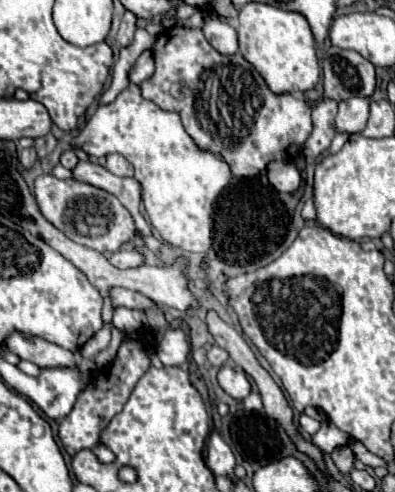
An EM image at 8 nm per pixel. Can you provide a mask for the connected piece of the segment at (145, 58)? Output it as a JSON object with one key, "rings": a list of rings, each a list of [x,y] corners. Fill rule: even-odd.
{"rings":[[[146,50],[146,52],[142,52],[142,56],[138,58],[136,66],[132,68],[132,72],[130,72],[130,80],[132,80],[134,84],[140,84],[140,82],[144,82],[148,76],[152,76],[152,72],[154,72],[152,52]]]}

